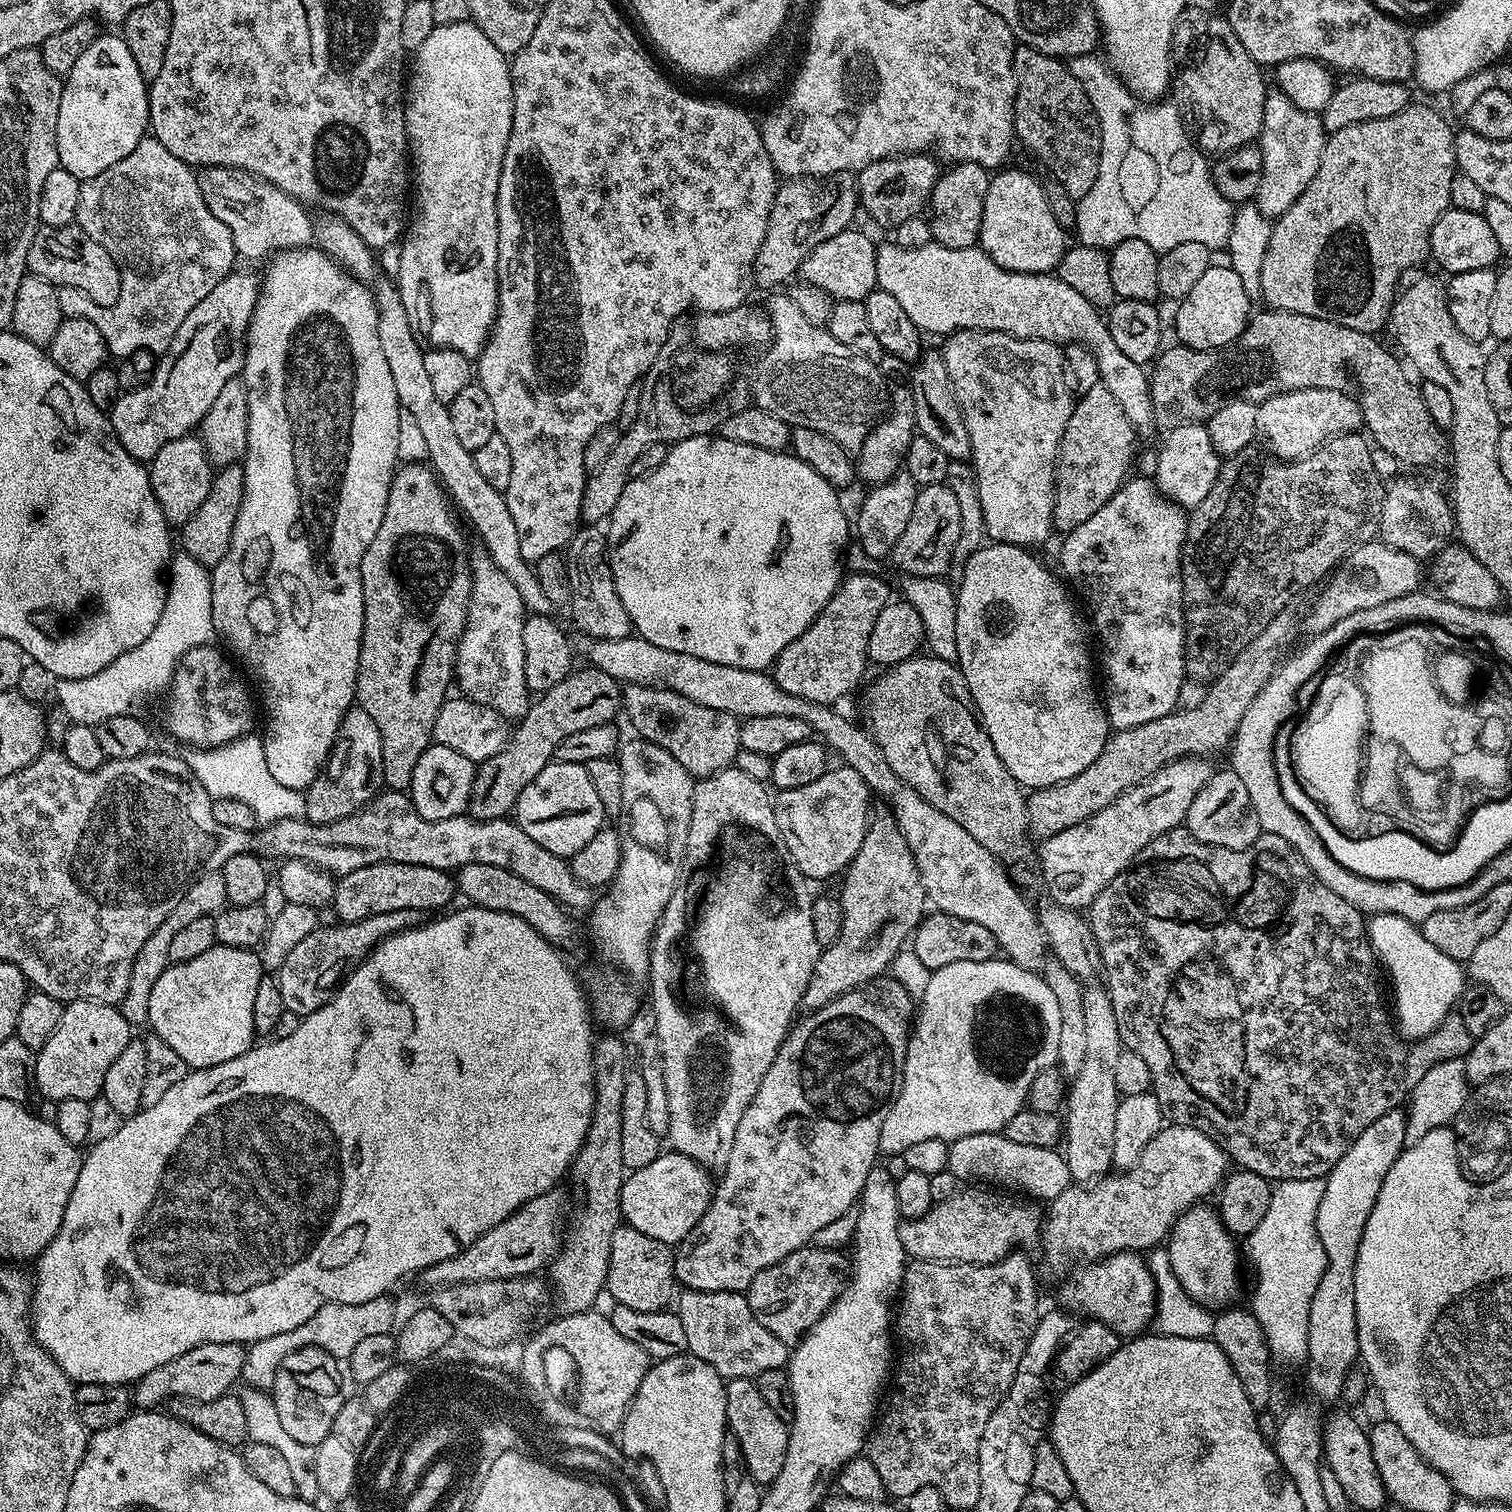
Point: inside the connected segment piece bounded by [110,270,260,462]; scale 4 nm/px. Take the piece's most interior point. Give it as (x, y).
(208, 351)

